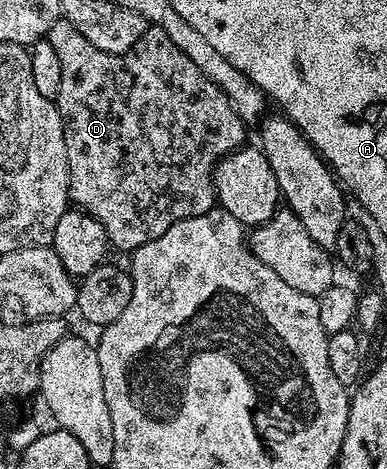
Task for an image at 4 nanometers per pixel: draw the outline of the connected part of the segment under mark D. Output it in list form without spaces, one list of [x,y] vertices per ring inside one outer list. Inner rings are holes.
[[[65,18],[56,21],[44,39],[52,42],[52,50],[56,50],[56,54],[60,57],[60,94],[56,103],[64,126],[64,150],[68,150],[71,201],[104,226],[109,243],[115,249],[123,248],[126,254],[133,253],[135,248],[152,242],[152,238],[160,238],[160,234],[164,234],[168,226],[184,218],[204,214],[208,209],[215,207],[214,167],[222,157],[229,152],[235,152],[237,148],[247,143],[248,128],[240,118],[240,114],[236,114],[232,102],[228,102],[224,90],[220,90],[216,82],[206,77],[198,69],[196,62],[192,62],[192,58],[188,58],[188,54],[184,54],[184,50],[180,50],[180,46],[176,46],[176,42],[168,38],[168,34],[164,34],[164,30],[153,26],[147,27],[140,42],[136,42],[136,46],[132,46],[122,56],[96,50],[96,46],[92,46],[92,42],[88,42],[88,38],[84,38],[84,34],[80,34],[80,30],[76,30],[76,26],[72,26],[72,22],[68,22]]]

